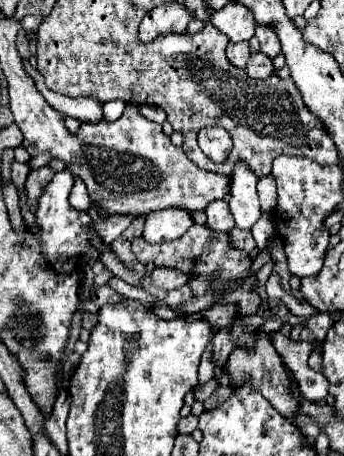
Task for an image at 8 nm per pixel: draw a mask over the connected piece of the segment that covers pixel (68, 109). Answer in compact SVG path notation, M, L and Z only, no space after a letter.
M22 59L22 61L27 73L33 77L37 89L41 91L41 95L51 103L53 109L61 111L63 117L75 117L81 123L95 123L95 121L103 119L99 99L95 99L95 97L65 97L65 95L59 95L59 93L45 87L45 81L43 81L41 73L35 67L31 67L28 60Z

